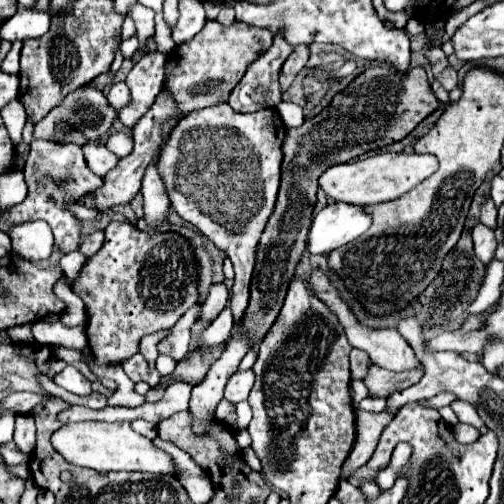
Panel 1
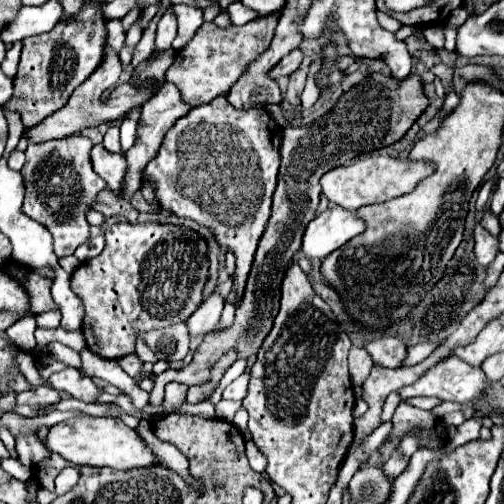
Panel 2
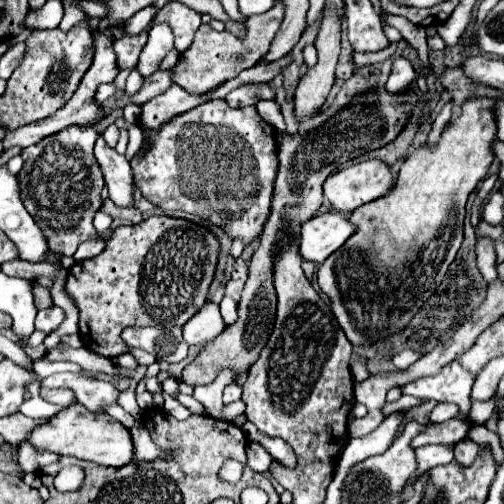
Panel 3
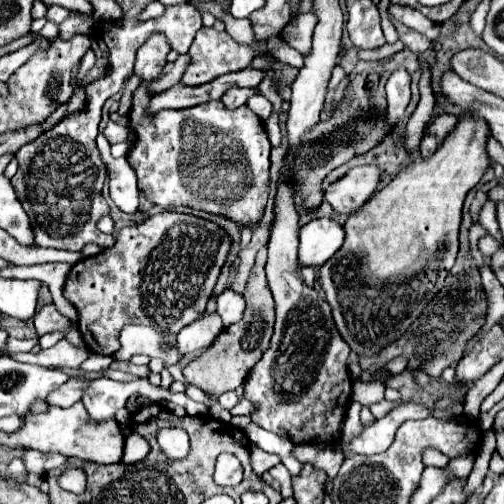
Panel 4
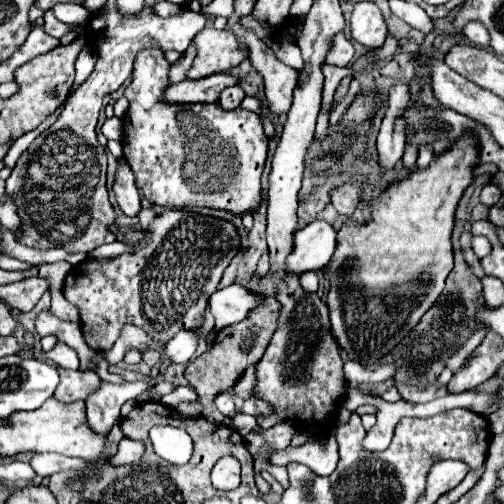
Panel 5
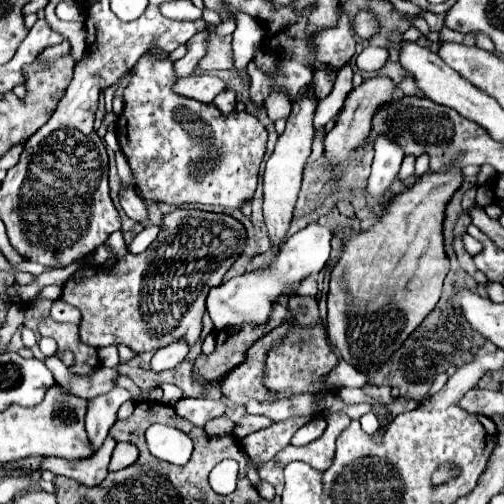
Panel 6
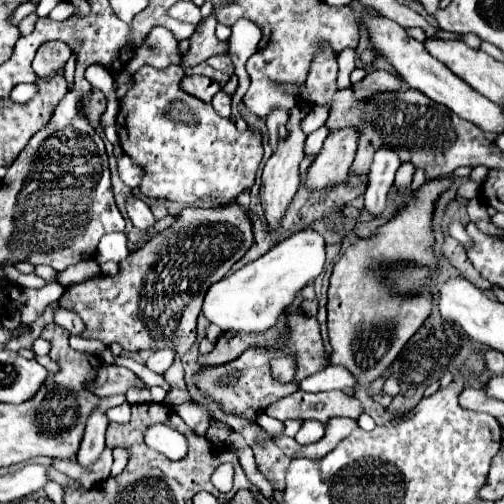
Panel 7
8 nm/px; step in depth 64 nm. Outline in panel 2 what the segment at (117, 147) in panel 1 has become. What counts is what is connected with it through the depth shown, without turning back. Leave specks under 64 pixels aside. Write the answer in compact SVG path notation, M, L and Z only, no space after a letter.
M112 126L106 136L104 136L104 142L102 142L110 152L118 152L118 154L124 154L122 146L120 146L120 132L118 132L118 126Z

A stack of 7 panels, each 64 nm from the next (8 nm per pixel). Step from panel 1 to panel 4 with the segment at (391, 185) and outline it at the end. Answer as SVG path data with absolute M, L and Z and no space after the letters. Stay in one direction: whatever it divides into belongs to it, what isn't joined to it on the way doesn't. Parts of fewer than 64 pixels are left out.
M356 166L332 182L324 190L324 198L338 214L352 214L377 190L380 174L378 166Z

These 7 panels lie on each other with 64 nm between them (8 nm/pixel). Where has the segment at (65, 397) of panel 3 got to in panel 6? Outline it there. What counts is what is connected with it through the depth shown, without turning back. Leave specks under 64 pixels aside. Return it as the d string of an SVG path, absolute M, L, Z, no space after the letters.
M56 356L46 358L44 364L52 370L56 382L62 386L64 392L68 392L72 396L78 396L78 398L86 398L86 400L112 390L114 388L114 378L118 376L118 372L114 368L106 368L106 366L98 368L92 374L80 376L80 374L70 372Z

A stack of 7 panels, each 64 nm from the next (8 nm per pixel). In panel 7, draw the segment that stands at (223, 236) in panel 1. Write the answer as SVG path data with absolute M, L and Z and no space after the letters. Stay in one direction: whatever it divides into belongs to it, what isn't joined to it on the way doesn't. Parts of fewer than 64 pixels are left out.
M142 66L132 74L132 84L120 100L116 119L120 146L144 170L138 186L144 196L186 204L230 204L254 186L264 154L262 134L254 128L240 132L236 122L218 116L212 104L182 92L182 76L182 66Z

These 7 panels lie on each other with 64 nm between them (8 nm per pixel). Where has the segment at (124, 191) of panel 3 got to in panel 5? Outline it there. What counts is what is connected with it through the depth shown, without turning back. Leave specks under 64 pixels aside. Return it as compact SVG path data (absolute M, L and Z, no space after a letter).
M118 160L116 166L116 176L114 176L114 194L116 194L116 202L120 206L120 210L126 216L138 216L140 212L140 194L134 182L134 172L128 168L128 164L124 160Z

